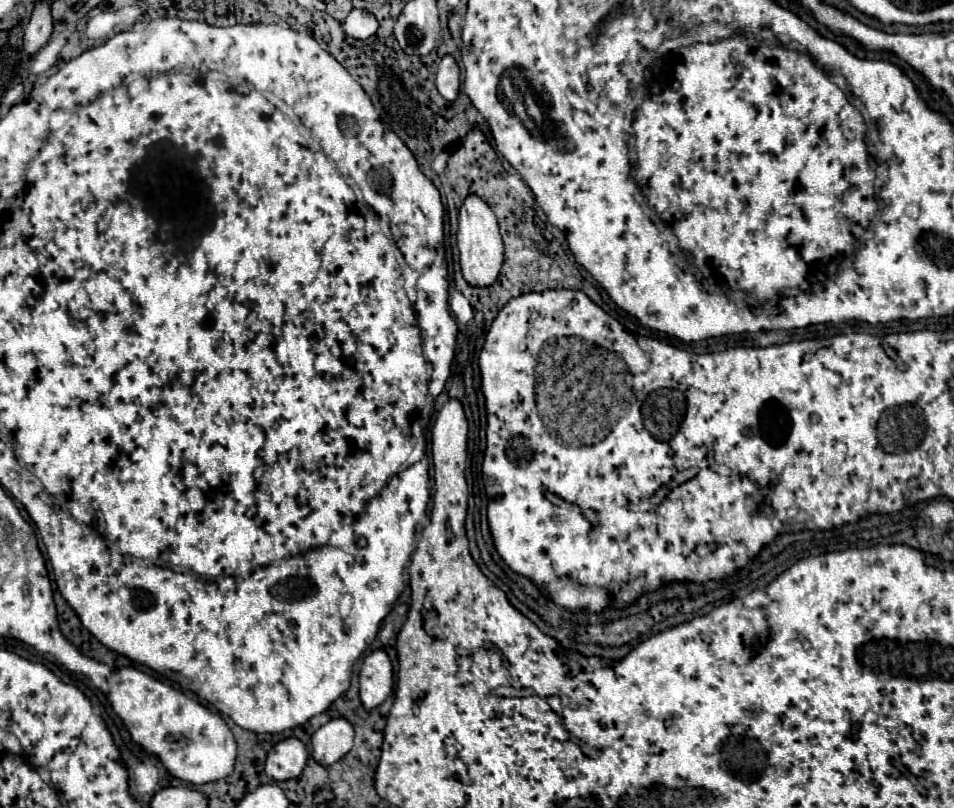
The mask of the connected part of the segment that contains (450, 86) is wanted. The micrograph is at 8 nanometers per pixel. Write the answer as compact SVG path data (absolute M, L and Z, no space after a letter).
M444 56L442 62L438 64L436 88L446 100L450 100L450 102L456 100L456 96L460 92L460 68L452 56Z

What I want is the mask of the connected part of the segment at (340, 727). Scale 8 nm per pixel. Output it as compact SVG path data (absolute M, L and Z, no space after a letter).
M334 718L312 736L312 756L322 766L332 766L352 750L354 728L346 718Z

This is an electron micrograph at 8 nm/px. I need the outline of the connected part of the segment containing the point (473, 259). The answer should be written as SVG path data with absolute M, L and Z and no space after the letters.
M470 194L460 208L458 222L460 226L458 226L456 238L458 238L458 250L460 250L462 276L470 286L490 286L492 282L496 282L504 260L504 244L500 238L496 216L482 198Z

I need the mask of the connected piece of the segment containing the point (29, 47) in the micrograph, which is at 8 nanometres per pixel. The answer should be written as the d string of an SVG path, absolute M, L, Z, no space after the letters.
M46 16L38 18L38 20L32 18L32 22L24 30L24 50L28 54L38 52L48 42L50 34L52 34L52 20L50 18L46 18Z

